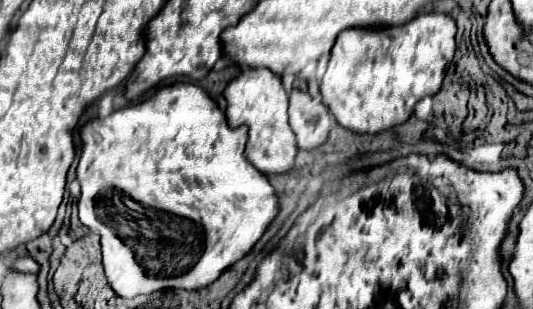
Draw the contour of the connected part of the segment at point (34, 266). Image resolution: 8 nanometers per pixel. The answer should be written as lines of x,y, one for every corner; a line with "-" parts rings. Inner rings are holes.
26,255
26,257
20,257
18,261
16,261
16,269
20,269
20,271
26,271
26,273
38,273
38,263
36,263
36,259
34,257
30,257
30,255

